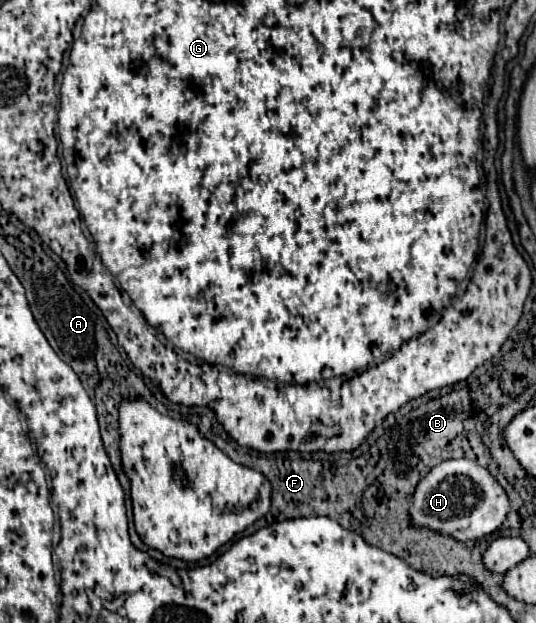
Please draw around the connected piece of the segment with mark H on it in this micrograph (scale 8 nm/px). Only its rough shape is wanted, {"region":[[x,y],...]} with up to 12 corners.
{"region":[[449,459],[419,481],[411,525],[457,541],[501,527],[509,499],[487,469]]}

